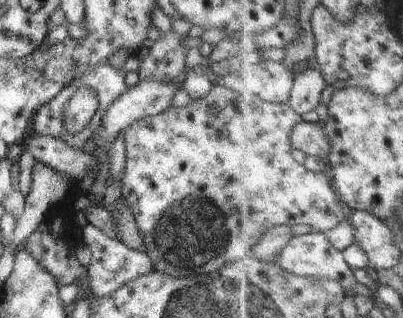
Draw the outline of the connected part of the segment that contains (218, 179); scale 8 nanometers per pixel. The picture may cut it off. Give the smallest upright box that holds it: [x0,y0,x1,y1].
[121,84,349,278]

